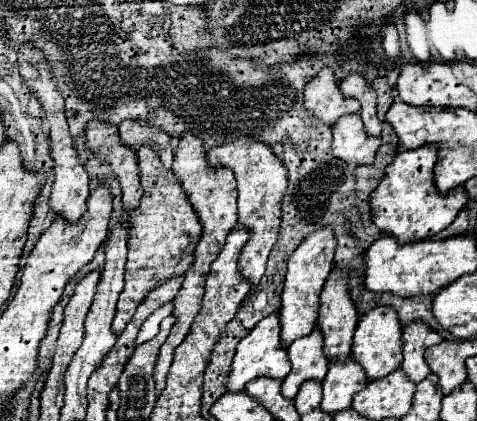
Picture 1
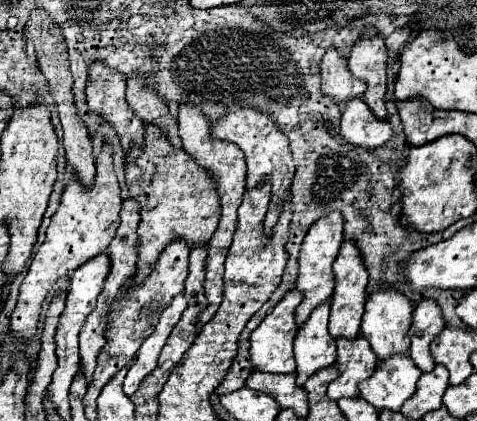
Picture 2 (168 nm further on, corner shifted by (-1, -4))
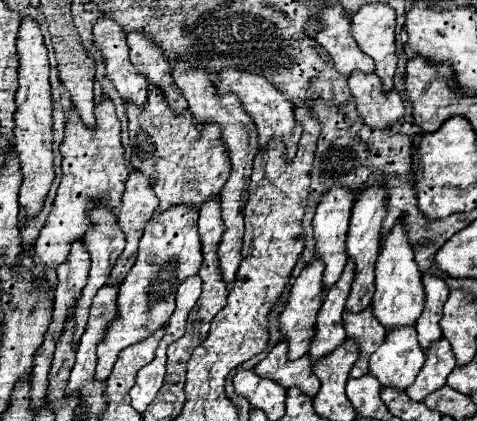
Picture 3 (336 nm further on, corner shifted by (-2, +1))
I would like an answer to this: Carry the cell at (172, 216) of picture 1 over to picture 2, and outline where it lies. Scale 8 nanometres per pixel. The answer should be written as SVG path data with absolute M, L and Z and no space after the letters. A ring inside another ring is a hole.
M149 125L145 129L143 149L133 147L125 159L127 189L129 195L139 201L141 223L137 229L139 247L137 247L137 275L135 283L141 285L149 273L159 253L171 241L183 239L189 243L189 249L205 247L219 223L219 197L211 181L209 171L199 167L183 149L175 149L159 127Z

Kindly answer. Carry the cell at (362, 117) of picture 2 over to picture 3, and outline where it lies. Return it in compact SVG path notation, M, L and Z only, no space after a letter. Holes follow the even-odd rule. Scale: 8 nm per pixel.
M352 72L348 76L348 84L356 98L358 112L370 128L388 128L404 116L408 102L394 88L390 92L382 92L382 82L376 72Z

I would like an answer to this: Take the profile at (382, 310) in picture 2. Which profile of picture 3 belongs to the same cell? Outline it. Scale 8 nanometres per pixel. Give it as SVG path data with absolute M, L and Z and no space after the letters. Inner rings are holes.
M398 220L390 234L386 236L384 248L378 256L376 264L376 292L374 292L374 314L380 320L380 324L386 330L398 328L398 326L412 326L416 324L422 308L424 308L424 284L422 284L422 274L418 270L418 264L414 260L414 250L408 242L406 236L406 224L404 220Z

